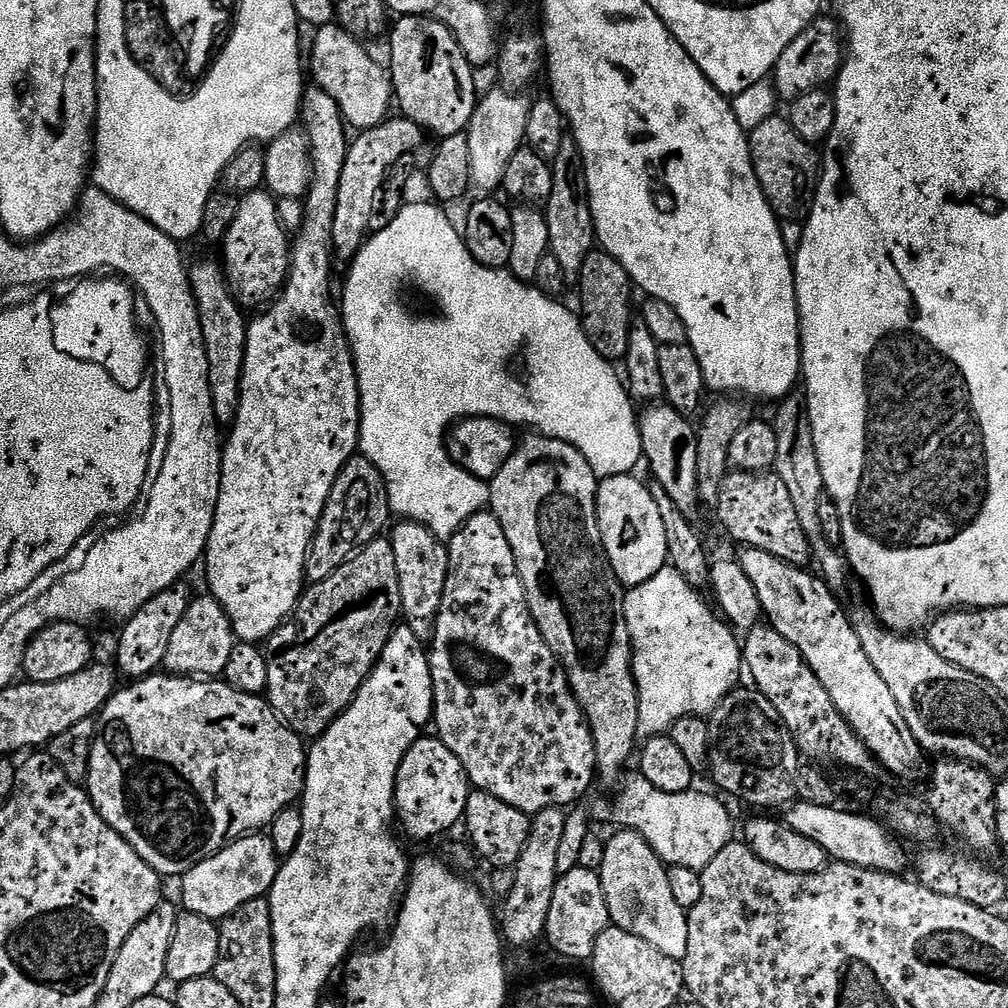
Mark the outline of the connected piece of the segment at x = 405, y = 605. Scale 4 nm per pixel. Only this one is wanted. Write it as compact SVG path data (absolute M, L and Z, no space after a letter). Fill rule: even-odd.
M400 522L396 525L396 533L390 536L392 545L394 546L394 558L396 559L396 569L398 570L398 582L400 583L400 606L405 617L413 616L414 619L420 620L419 627L421 629L433 627L436 619L436 614L440 610L440 603L444 597L444 583L448 577L448 550L442 542L432 542L433 538L430 538L430 531L424 528L422 525L413 524L409 522ZM402 560L408 560L412 564L408 564L404 568Z

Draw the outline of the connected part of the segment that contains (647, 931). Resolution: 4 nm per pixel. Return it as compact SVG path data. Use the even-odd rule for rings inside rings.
M621 829L618 835L620 836L614 837L607 844L602 862L600 866L598 865L601 886L604 888L605 897L609 900L607 910L610 924L646 940L659 953L670 954L672 948L669 946L672 946L672 939L668 934L668 927L660 924L660 914L662 914L660 902L678 900L674 882L669 878L667 874L669 871L663 860L653 852L639 832ZM650 882L656 888L664 888L664 896L648 888Z

